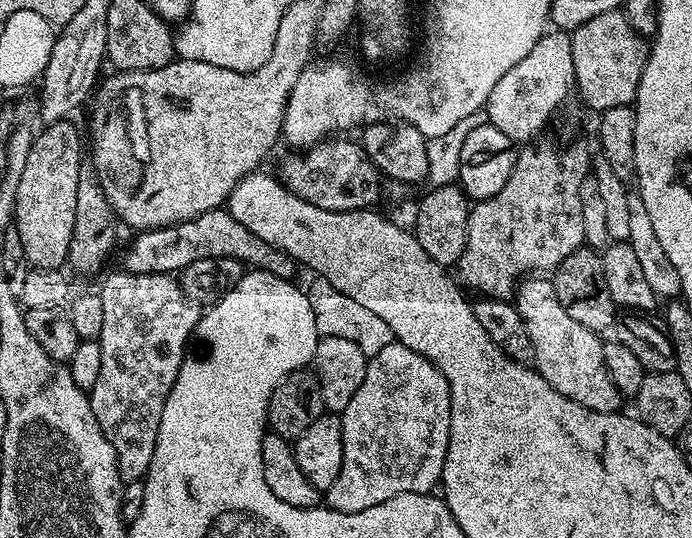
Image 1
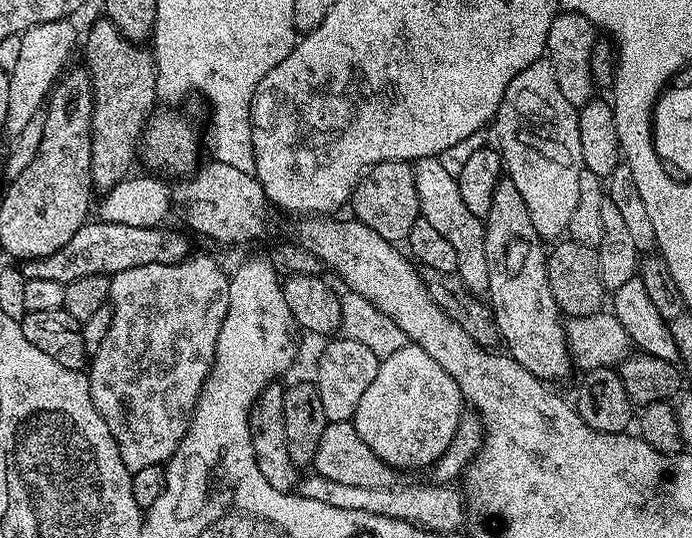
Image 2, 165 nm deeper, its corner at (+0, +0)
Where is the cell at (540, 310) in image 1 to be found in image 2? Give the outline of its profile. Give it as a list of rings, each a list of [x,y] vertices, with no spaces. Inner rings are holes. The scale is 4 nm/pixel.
[[[501,178],[498,186],[494,186],[494,198],[483,222],[488,271],[486,300],[500,331],[500,340],[508,347],[507,355],[526,366],[539,380],[566,379],[574,372],[574,365],[568,350],[566,324],[550,290],[546,241],[534,230],[530,210],[526,210],[526,202],[522,202],[522,194],[518,194],[518,186],[512,180]]]

